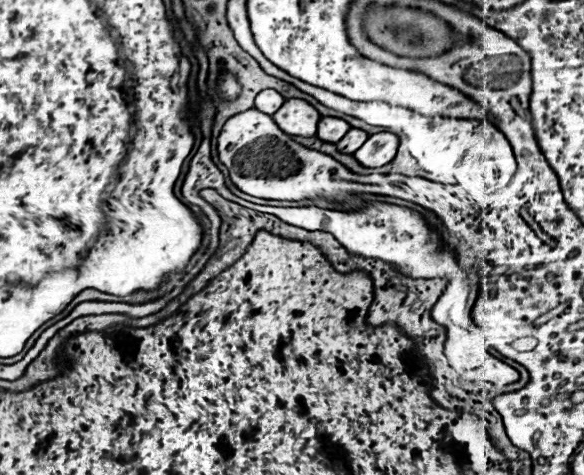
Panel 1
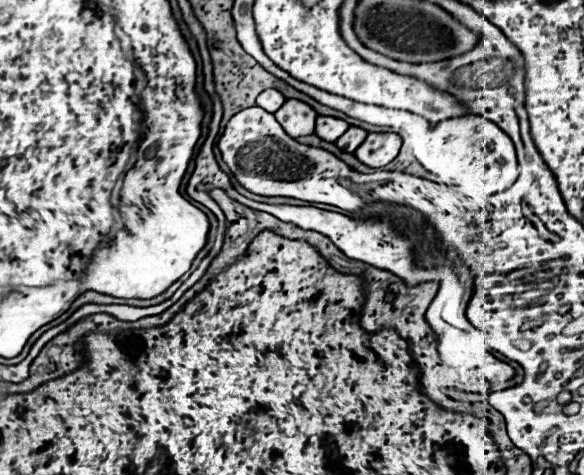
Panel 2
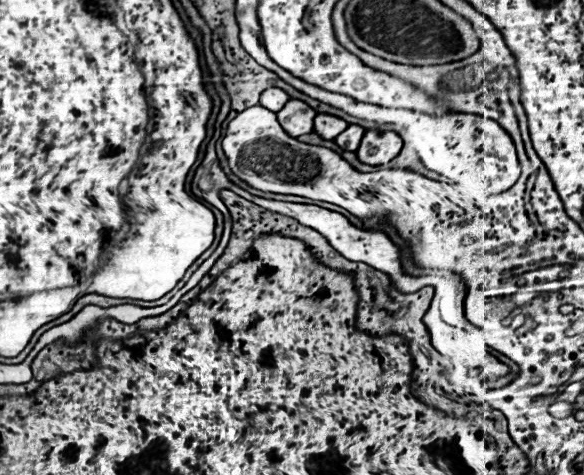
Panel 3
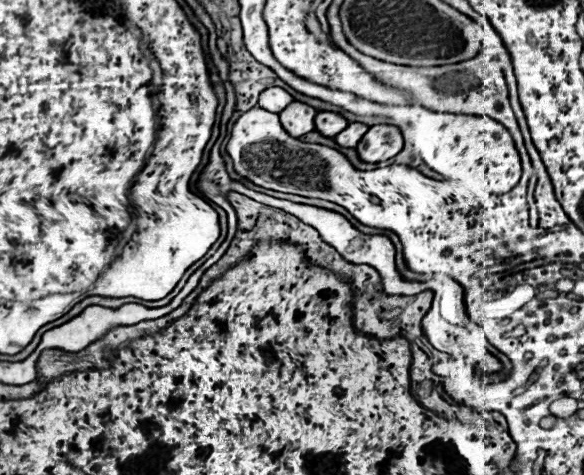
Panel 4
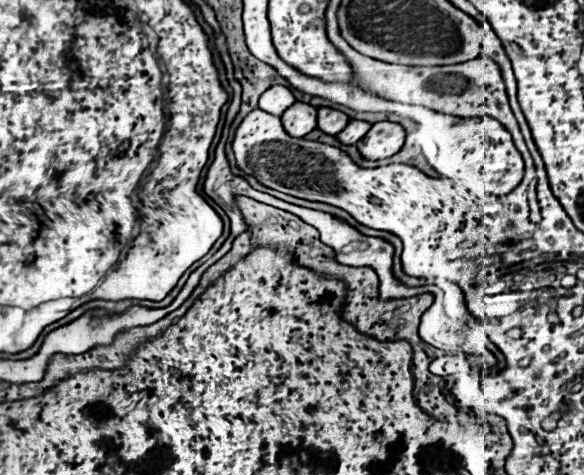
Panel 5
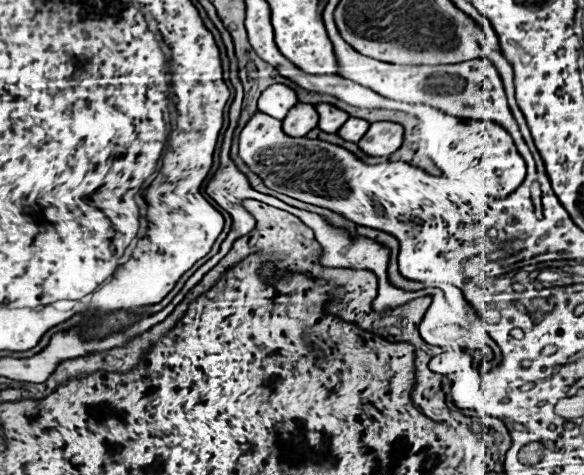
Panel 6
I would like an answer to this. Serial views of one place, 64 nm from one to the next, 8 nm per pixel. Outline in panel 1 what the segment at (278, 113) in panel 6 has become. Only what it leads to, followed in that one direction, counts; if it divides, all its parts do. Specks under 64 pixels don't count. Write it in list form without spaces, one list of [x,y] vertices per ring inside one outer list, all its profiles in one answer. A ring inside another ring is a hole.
[[[262,90],[256,96],[256,108],[266,114],[274,114],[282,104],[284,104],[284,98],[274,90]]]

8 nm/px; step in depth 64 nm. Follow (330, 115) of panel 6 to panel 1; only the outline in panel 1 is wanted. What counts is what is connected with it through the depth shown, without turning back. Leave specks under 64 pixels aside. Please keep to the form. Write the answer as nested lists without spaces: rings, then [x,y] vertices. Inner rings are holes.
[[[322,116],[318,122],[318,132],[316,136],[324,142],[336,144],[346,132],[350,130],[350,124],[340,120],[340,118],[332,118],[332,116]]]

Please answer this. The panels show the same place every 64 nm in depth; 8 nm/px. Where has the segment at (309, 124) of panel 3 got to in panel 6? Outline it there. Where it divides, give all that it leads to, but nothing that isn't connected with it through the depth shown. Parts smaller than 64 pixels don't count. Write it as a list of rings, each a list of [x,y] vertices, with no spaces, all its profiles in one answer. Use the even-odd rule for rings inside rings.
[[[312,104],[294,106],[290,114],[282,120],[282,130],[294,138],[306,136],[316,126],[318,126],[318,112],[314,110]]]

